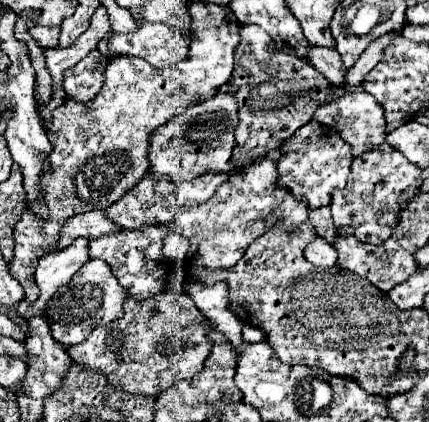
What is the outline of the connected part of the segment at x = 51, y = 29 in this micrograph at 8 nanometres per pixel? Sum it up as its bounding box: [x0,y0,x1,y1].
[30,26,60,48]

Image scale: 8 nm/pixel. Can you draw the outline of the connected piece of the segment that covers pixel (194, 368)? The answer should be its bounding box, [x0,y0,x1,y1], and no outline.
[68,292,214,398]

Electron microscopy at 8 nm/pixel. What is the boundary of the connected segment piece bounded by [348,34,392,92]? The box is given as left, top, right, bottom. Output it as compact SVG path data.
M384 34L382 38L376 38L376 42L372 42L366 48L366 52L360 56L354 70L350 70L348 74L348 80L352 82L352 92L360 88L360 80L368 74L368 70L376 66L376 62L380 62L380 54L384 52L384 46L388 46L388 42L392 42L392 34Z

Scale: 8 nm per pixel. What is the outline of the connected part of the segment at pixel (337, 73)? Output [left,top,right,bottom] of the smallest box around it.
[306,46,348,86]

